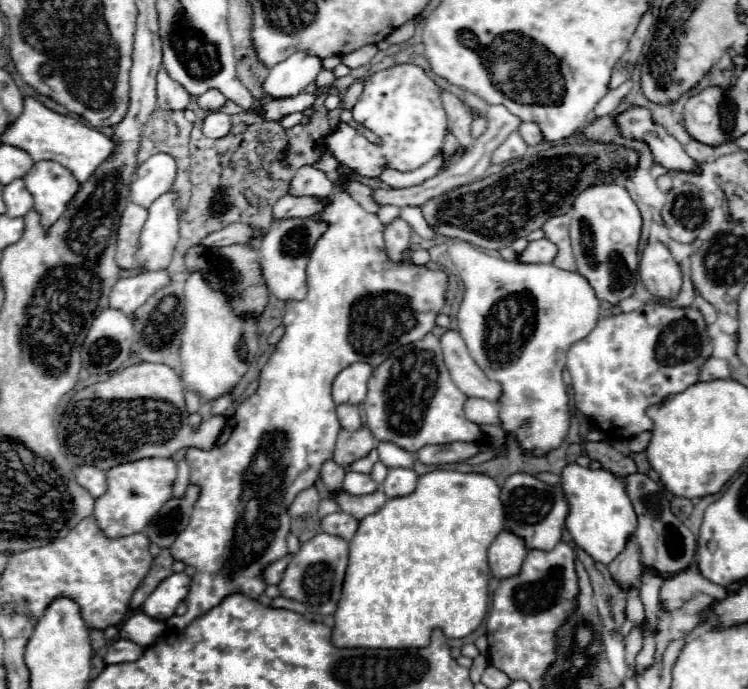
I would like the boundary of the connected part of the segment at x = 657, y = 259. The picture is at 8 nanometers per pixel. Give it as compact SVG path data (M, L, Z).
M649 242L641 254L639 276L647 292L661 300L675 300L681 290L681 270L663 242Z

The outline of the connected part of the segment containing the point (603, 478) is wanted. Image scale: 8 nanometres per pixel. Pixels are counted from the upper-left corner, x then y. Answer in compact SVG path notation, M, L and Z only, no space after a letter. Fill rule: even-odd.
M567 464L561 474L561 484L571 506L567 516L567 530L571 532L573 542L581 546L593 560L611 564L625 550L627 540L633 538L637 530L637 514L627 496L623 480L615 478L603 468L593 470L579 464Z

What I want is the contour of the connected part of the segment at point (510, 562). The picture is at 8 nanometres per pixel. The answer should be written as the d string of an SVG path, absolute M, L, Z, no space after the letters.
M503 530L495 542L489 546L489 568L495 578L503 576L515 576L519 572L525 556L527 556L527 546L521 536L513 534L511 530Z

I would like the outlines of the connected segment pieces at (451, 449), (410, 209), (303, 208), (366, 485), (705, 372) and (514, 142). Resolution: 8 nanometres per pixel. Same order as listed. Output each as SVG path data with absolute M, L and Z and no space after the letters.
M455 442L455 444L437 444L437 446L427 446L421 448L417 452L417 460L421 464L429 464L429 466L441 466L441 464L453 464L453 462L465 462L473 456L479 454L479 446L477 444L463 444L463 442Z
M403 206L399 216L401 216L421 238L425 238L425 240L435 240L435 238L439 236L439 234L427 224L427 220L423 218L421 206Z
M285 194L273 206L273 218L279 220L279 218L291 218L291 216L301 216L301 218L303 216L313 216L319 210L323 212L327 200L329 200L329 196L317 198L317 196L293 196L293 194Z
M347 472L345 482L343 482L343 490L351 492L351 494L371 494L377 490L377 484L371 480L369 474L359 474L359 472Z
M709 358L699 374L701 380L715 380L715 378L729 378L729 362L719 358Z
M519 132L509 134L509 138L493 152L491 156L491 164L505 164L511 160L519 160L523 158L527 152L527 144L525 140L519 136Z

